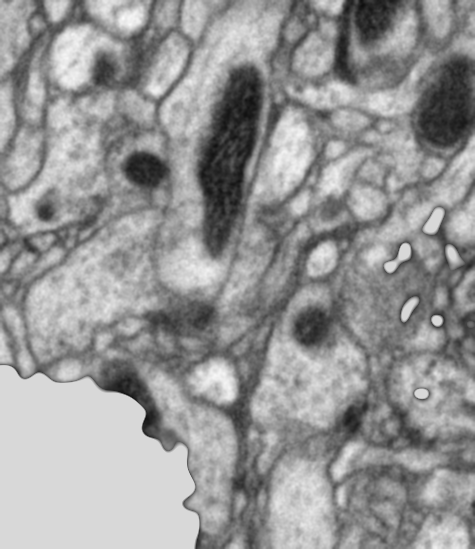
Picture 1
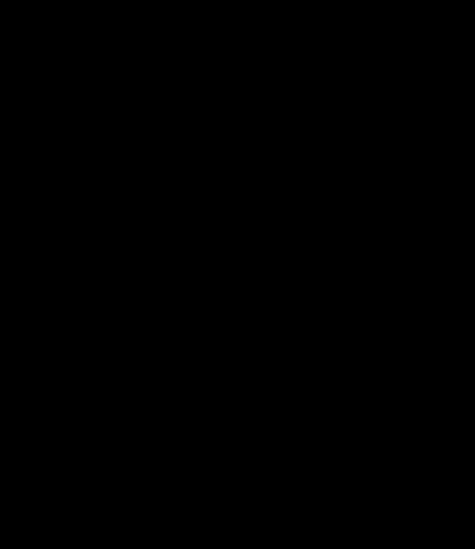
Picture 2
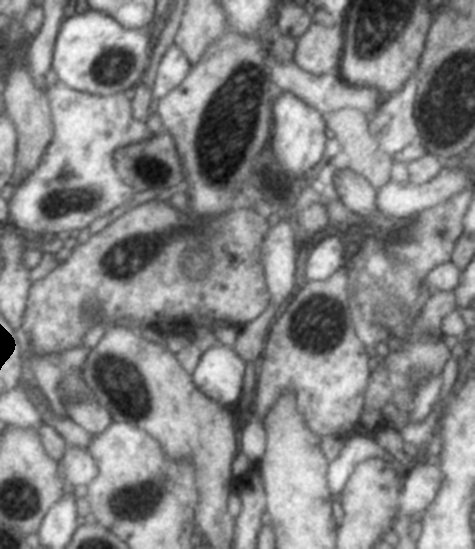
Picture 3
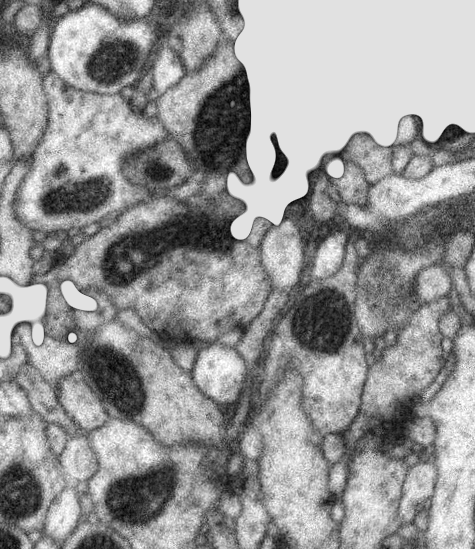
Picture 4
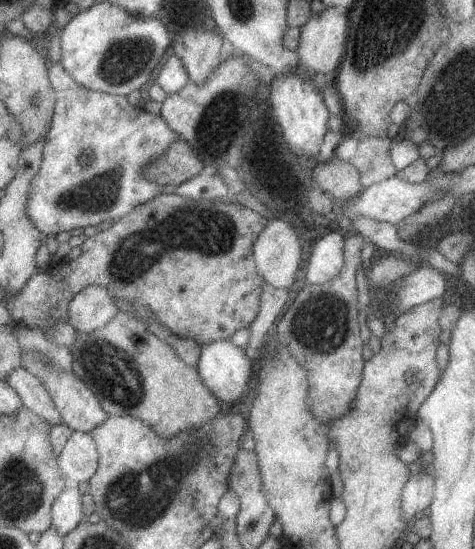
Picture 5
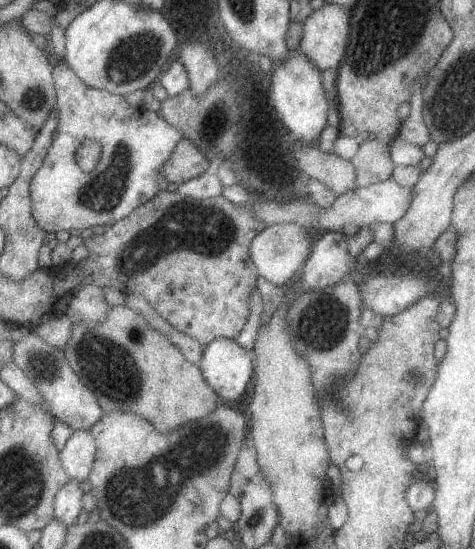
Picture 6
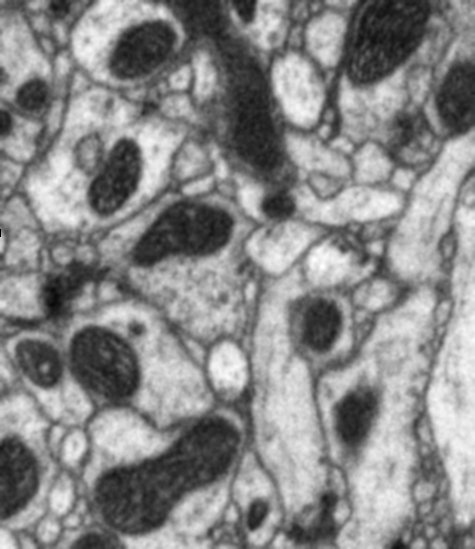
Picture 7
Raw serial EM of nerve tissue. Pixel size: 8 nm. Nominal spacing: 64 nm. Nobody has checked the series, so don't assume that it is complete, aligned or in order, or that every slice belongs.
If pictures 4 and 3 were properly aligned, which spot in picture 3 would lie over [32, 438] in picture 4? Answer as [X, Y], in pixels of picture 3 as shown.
[31, 441]

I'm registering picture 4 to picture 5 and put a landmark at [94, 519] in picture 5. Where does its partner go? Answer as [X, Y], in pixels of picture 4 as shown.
[94, 518]

